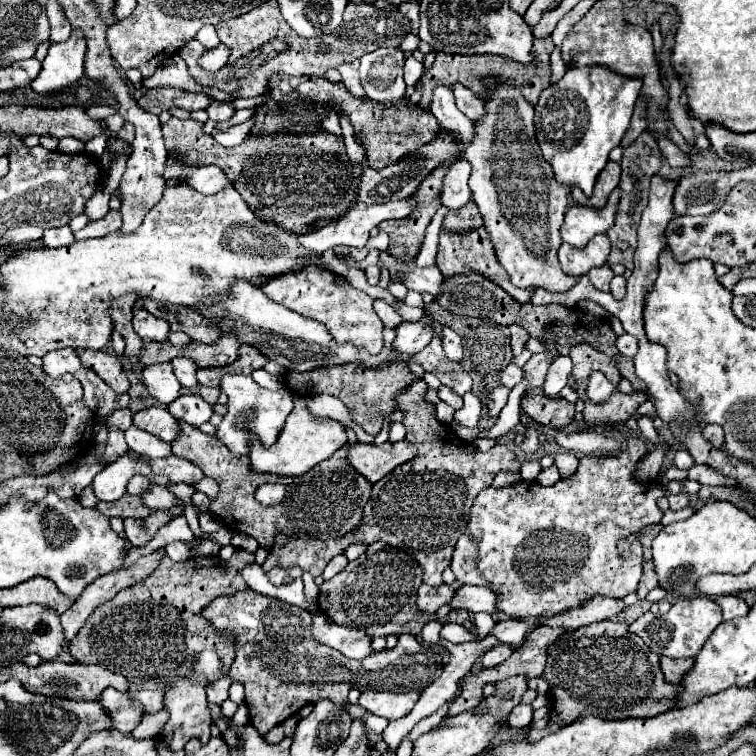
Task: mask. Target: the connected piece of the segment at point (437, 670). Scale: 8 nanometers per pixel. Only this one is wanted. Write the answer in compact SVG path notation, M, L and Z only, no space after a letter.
M247 589L245 593L235 593L233 597L219 597L217 601L213 601L213 605L209 605L209 609L205 609L205 617L209 617L209 621L213 621L217 625L217 629L233 631L237 635L237 655L229 669L229 677L233 681L241 681L245 685L245 703L249 707L251 725L261 735L265 735L269 729L273 729L275 725L289 719L301 707L319 701L321 697L329 697L331 701L345 701L345 693L347 693L345 683L349 685L349 689L355 685L359 691L373 689L373 691L405 693L411 689L425 689L441 675L441 669L443 669L441 657L437 653L433 653L431 649L421 647L421 643L413 635L401 635L395 649L379 651L365 661L345 659L339 651L319 643L313 637L311 613L307 613L295 605L289 605L285 601L259 595L251 589Z

